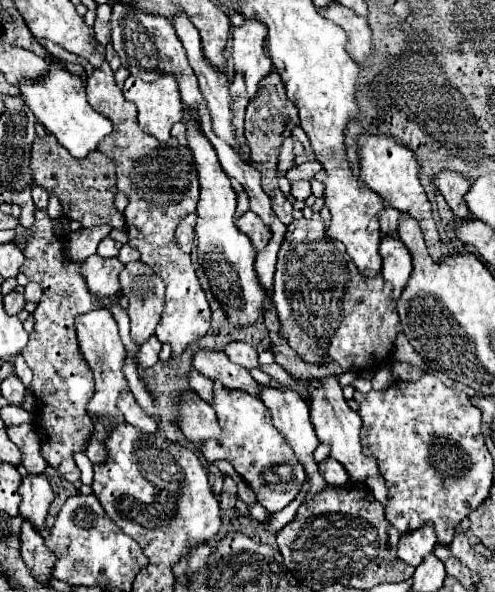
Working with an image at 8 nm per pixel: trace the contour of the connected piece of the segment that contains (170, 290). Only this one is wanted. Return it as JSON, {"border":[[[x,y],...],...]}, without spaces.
{"border":[[[47,40],[37,42],[41,42],[41,46],[49,50],[55,58],[85,66],[87,100],[99,114],[113,122],[113,132],[99,142],[97,150],[101,150],[115,162],[117,190],[129,198],[129,206],[125,208],[129,244],[139,250],[139,260],[151,266],[151,270],[161,280],[165,280],[165,310],[157,326],[157,338],[159,342],[169,342],[173,346],[171,360],[177,362],[177,356],[181,356],[185,346],[207,334],[211,318],[211,308],[197,280],[191,256],[181,252],[173,236],[179,222],[183,222],[187,214],[195,212],[195,204],[199,198],[199,182],[191,150],[187,146],[181,146],[175,138],[169,138],[169,142],[159,142],[137,126],[137,108],[133,102],[127,102],[123,98],[123,92],[113,78],[113,70],[109,68],[109,62],[103,62],[99,68],[93,68],[83,58],[63,50],[59,44]]]}

